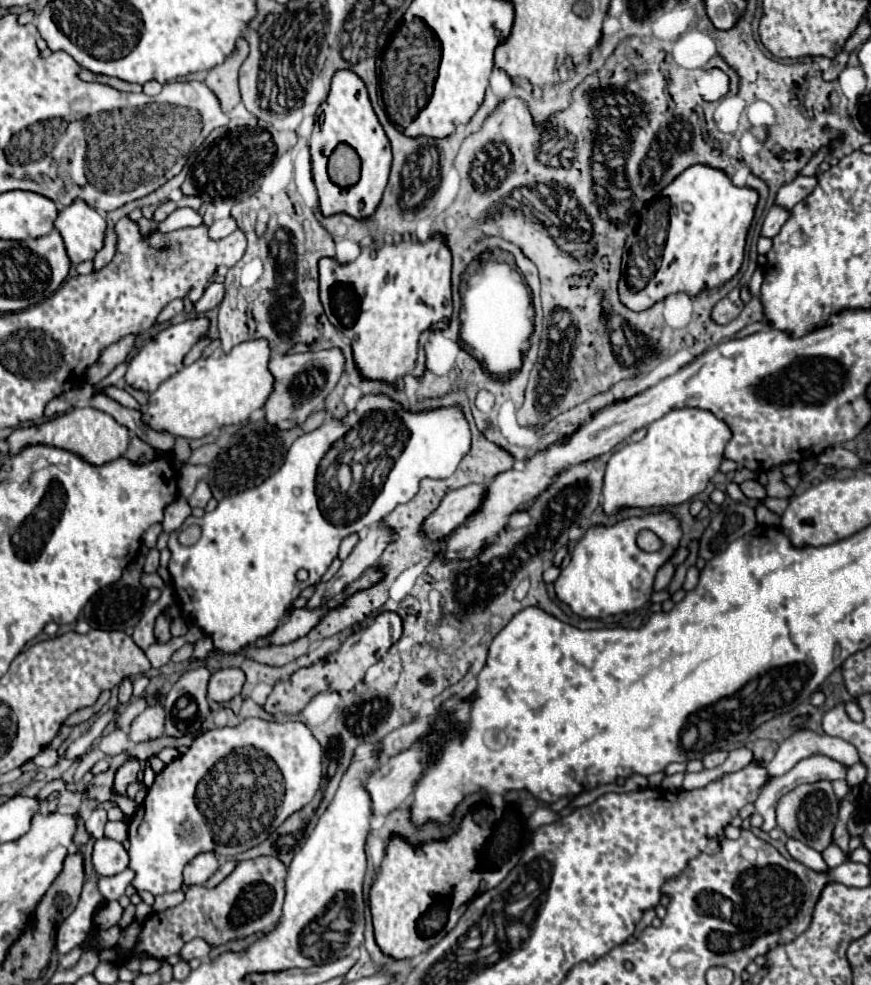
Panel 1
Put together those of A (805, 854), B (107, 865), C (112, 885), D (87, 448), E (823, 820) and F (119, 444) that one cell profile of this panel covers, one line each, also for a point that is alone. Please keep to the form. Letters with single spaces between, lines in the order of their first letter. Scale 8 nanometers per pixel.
A
B
C
D F
E

